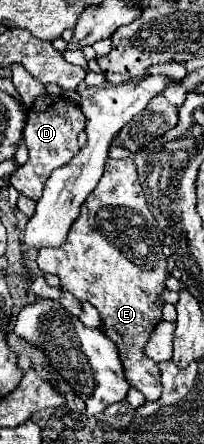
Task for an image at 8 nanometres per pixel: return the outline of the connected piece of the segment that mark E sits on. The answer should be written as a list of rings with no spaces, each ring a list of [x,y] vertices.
[[[108,158],[104,174],[82,204],[68,240],[62,246],[39,249],[36,258],[42,272],[56,274],[62,288],[78,300],[88,300],[100,312],[100,330],[116,344],[124,378],[132,388],[140,390],[148,402],[162,396],[158,364],[144,354],[152,328],[162,322],[162,292],[170,276],[166,256],[162,254],[162,240],[164,232],[148,210],[134,160]]]

